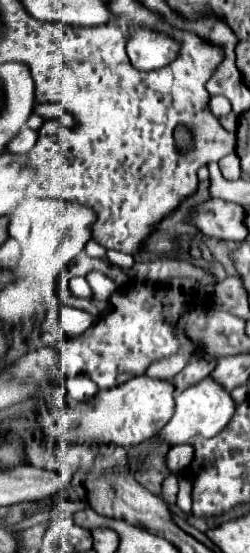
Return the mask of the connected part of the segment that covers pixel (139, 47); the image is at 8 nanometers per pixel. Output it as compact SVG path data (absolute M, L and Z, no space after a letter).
M134 26L126 44L128 58L136 70L156 70L170 60L174 60L180 52L180 42L142 26Z

